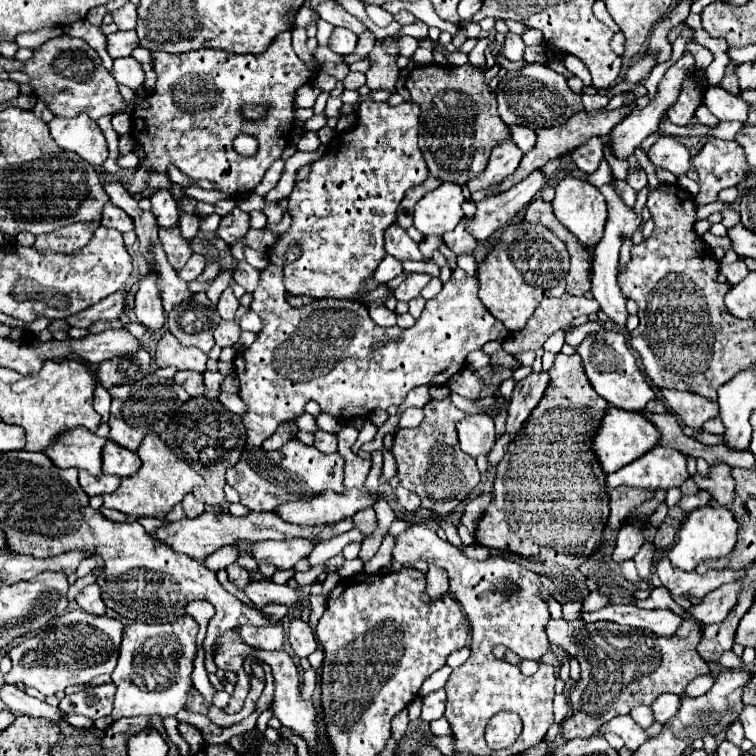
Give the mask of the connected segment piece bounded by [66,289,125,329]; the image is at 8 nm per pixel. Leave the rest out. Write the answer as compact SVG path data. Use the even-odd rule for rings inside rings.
M115 291L99 303L66 318L66 321L71 327L89 328L94 322L99 320L114 320L118 319L125 301L125 293Z

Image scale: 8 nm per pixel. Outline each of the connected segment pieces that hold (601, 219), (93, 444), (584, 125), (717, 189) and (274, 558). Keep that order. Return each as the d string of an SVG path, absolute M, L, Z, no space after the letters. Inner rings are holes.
M565 175L555 189L555 199L553 199L553 213L557 221L567 227L583 245L595 245L601 241L605 219L607 219L607 205L597 187L593 187L589 181Z
M77 427L69 431L69 435L61 435L61 439L57 439L57 443L53 443L45 453L61 469L77 467L91 475L101 475L101 453L107 441L107 437L99 437L85 427Z
M633 101L633 103L629 103L629 105L625 105L625 107L619 107L619 109L613 109L613 111L607 111L607 109L601 109L601 111L581 111L581 113L577 113L577 115L569 117L561 127L551 127L551 129L541 129L541 131L537 131L537 147L533 147L533 151L529 151L529 153L523 155L519 169L517 169L509 179L505 179L503 183L499 183L497 187L489 187L489 189L483 189L483 191L473 193L471 199L473 199L473 201L481 201L481 199L485 199L485 197L489 197L489 195L503 193L503 191L511 189L513 185L517 185L519 181L523 181L533 169L543 167L549 159L555 159L555 157L561 157L561 155L571 153L575 147L579 147L581 143L585 143L585 139L589 139L589 137L593 137L593 135L605 137L605 135L609 133L609 129L611 129L615 123L619 123L625 115L629 115L635 107L637 107L637 103Z
M709 137L703 149L693 157L693 167L699 175L699 205L717 201L723 189L737 185L749 175L745 151L737 139L725 141L719 137Z
M239 539L235 541L237 553L249 553L257 563L269 563L275 565L279 571L293 569L295 563L303 557L307 557L313 549L313 541L301 541L301 539L291 539L291 541L245 541Z

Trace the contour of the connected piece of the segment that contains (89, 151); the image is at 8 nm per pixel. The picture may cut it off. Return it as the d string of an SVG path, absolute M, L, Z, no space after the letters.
M79 113L75 117L53 117L49 121L49 131L61 149L75 151L93 167L103 165L107 159L105 135L89 115Z

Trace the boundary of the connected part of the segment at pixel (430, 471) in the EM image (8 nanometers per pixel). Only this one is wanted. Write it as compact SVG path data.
M449 399L429 401L425 407L425 419L415 429L397 429L395 445L391 453L397 459L397 477L401 487L417 493L421 505L431 509L437 517L453 513L477 487L479 471L475 459L469 459L461 449L457 449L457 421L465 417Z

